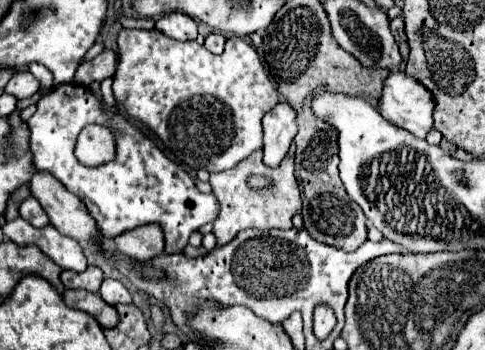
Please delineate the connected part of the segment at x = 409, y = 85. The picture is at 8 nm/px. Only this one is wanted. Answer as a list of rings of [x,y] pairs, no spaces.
[[[403,70],[391,72],[383,82],[383,92],[377,102],[377,112],[397,124],[407,128],[417,138],[425,138],[433,128],[433,96],[423,84],[417,84]]]

